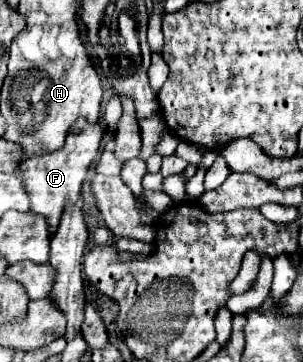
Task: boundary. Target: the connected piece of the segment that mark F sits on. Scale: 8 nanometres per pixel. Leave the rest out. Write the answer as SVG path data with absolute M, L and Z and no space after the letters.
M81 119L81 123L77 123L69 131L63 149L53 151L53 153L43 153L39 157L31 157L21 163L21 167L19 167L21 181L23 181L23 187L27 189L27 195L31 201L31 211L39 213L47 219L51 235L55 235L55 229L61 221L61 215L65 209L65 199L75 201L79 197L81 183L89 171L89 165L97 157L101 137L103 137L101 125L91 125L85 119Z

